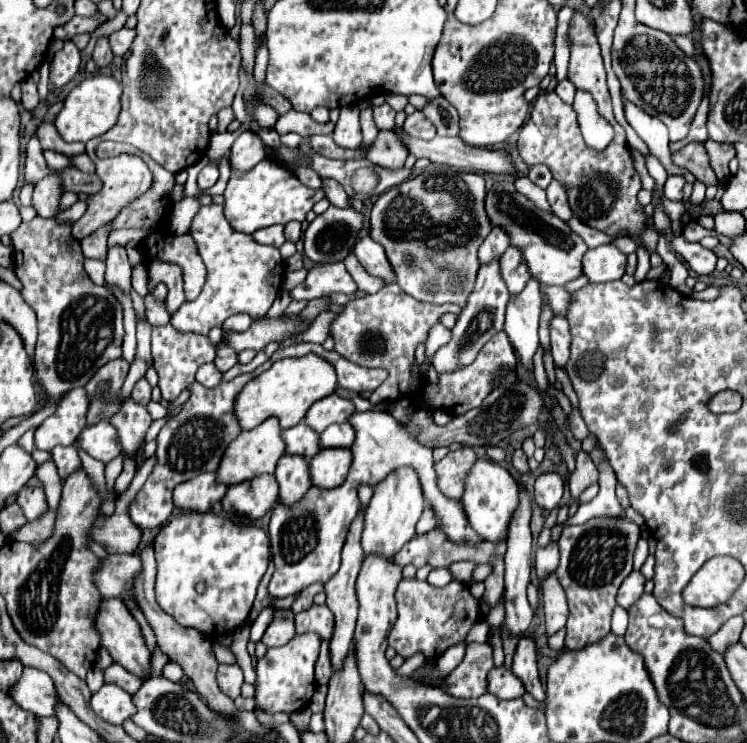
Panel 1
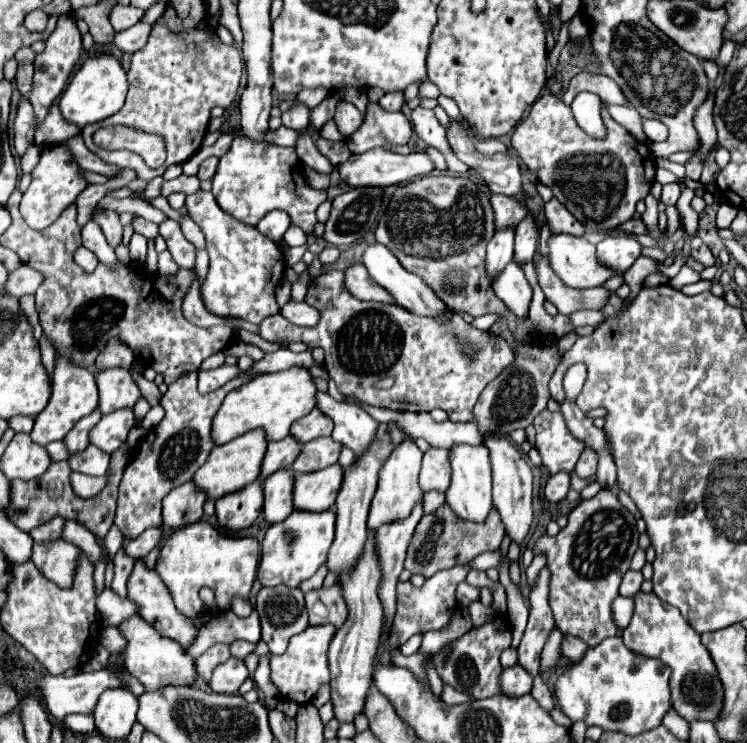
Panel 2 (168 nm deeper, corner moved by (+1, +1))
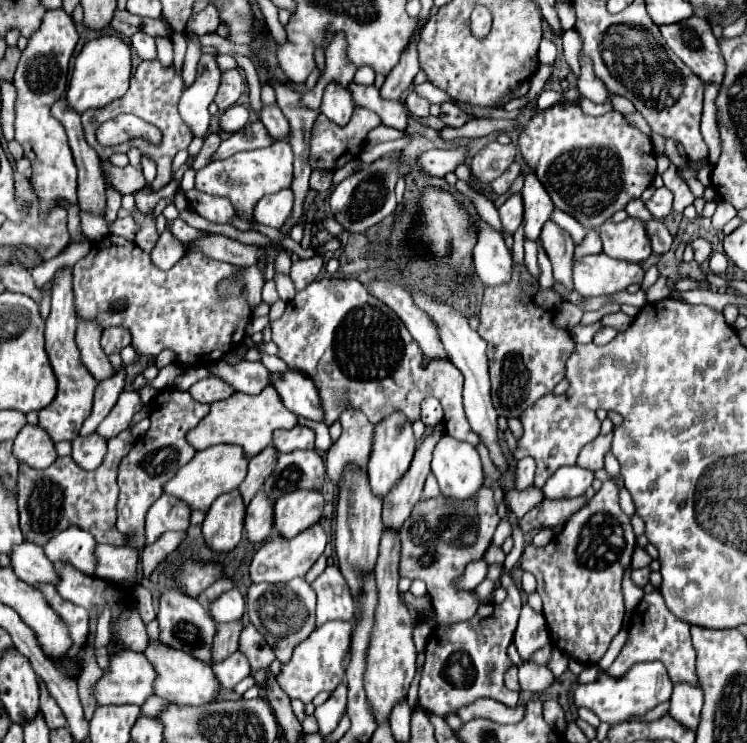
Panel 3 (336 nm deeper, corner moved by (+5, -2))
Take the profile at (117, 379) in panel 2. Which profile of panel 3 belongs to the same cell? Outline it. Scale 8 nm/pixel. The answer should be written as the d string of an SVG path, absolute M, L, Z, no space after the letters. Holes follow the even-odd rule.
M78 321L76 345L80 349L80 359L96 381L110 377L114 371L106 353L100 347L100 333L102 329L100 325L96 325L96 321Z

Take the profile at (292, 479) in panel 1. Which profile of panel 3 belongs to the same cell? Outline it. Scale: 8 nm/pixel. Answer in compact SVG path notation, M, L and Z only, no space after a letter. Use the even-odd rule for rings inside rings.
M258 491L256 497L250 501L246 507L246 517L244 517L244 531L246 539L256 545L266 541L272 535L272 501L268 501L264 491Z

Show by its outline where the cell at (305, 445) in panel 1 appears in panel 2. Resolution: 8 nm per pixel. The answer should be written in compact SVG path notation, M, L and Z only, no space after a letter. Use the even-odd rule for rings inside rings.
M286 436L282 440L276 440L276 442L270 442L268 444L268 452L264 456L264 464L262 464L262 474L260 474L260 480L270 476L272 472L276 470L282 470L282 468L290 468L292 462L296 460L296 454L300 454L300 442L296 442L296 438L292 436Z

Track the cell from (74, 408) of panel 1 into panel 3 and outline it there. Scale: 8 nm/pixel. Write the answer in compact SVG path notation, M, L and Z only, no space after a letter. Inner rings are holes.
M62 267L52 277L52 309L46 319L46 351L54 373L58 377L58 393L54 401L40 411L40 427L46 429L54 443L58 441L72 441L80 433L80 425L86 421L88 413L92 411L92 397L96 389L96 379L84 369L80 361L80 353L74 341L76 331L76 307L74 307L74 293L72 293L72 267Z

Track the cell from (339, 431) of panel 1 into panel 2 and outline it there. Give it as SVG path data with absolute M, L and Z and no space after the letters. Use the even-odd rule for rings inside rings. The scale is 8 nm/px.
M332 436L314 438L312 442L302 446L300 456L292 464L292 470L294 472L316 472L316 470L322 470L322 468L338 462L340 450L342 450L342 444L332 440Z

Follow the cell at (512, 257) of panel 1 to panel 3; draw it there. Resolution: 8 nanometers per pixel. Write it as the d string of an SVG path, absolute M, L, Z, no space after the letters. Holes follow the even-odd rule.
M530 169L526 175L526 183L522 189L522 199L524 199L524 231L526 239L536 241L542 225L550 219L554 211L554 203L548 197L544 185L536 177L536 173Z

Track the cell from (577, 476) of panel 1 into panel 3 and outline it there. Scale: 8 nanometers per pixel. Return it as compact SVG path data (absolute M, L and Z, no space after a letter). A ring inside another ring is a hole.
M612 433L608 435L598 435L592 443L588 443L580 455L578 455L578 465L598 471L604 467L604 457L610 451L610 443L612 443Z

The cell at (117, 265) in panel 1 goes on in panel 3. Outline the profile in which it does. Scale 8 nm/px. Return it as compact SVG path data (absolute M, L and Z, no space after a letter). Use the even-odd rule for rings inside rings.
M60 99L52 105L52 115L64 125L70 141L70 149L74 153L74 161L78 167L78 203L80 209L92 211L94 215L100 215L106 211L106 199L104 199L104 177L100 167L98 153L86 143L80 113L72 113L68 109L68 101Z

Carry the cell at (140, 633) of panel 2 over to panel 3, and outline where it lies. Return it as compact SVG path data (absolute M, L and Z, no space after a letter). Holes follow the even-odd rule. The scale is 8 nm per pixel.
M150 641L144 655L148 657L148 661L154 665L158 673L158 679L154 683L154 691L158 697L168 699L174 705L194 705L194 707L208 705L218 699L220 683L216 681L216 675L212 673L212 667L208 663L196 661L192 655L166 647L160 641Z

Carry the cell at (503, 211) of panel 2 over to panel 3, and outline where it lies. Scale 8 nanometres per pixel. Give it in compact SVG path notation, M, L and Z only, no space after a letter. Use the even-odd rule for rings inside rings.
M512 163L510 167L508 167L508 171L504 171L500 177L498 177L498 181L492 181L492 191L496 193L496 195L504 195L508 189L510 189L510 185L512 185L512 181L518 177L518 173L520 173L520 163Z

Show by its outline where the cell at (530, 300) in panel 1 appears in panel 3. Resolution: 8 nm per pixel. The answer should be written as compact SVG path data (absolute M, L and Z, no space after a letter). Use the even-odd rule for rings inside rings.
M480 217L476 219L476 249L472 251L474 269L484 287L494 287L510 281L512 255L504 245L502 233L492 229Z

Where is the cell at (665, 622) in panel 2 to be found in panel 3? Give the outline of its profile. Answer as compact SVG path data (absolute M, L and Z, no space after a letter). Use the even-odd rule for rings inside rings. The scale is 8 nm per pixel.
M654 591L650 595L644 595L644 599L638 603L638 607L632 613L632 621L630 621L630 629L628 629L628 643L624 645L624 649L620 651L618 659L606 669L606 673L610 677L622 677L634 663L640 661L662 661L668 669L668 675L674 683L686 681L690 685L698 683L696 677L696 653L690 641L690 625L686 621L676 619L666 603L660 591Z

